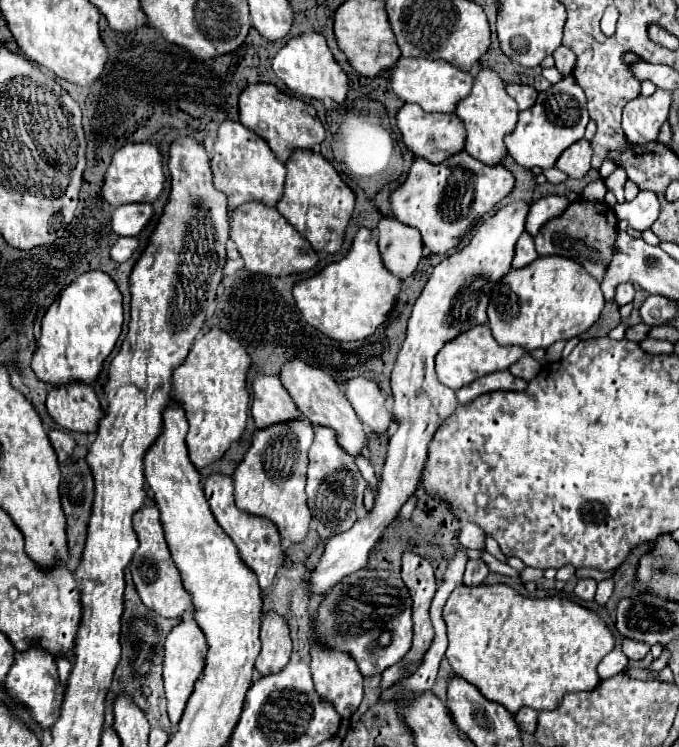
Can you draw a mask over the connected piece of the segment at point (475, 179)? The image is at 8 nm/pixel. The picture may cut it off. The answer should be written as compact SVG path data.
M463 149L437 165L423 157L415 157L405 183L391 193L389 203L401 223L421 231L427 253L447 253L459 245L459 239L463 239L485 213L489 213L505 195L511 193L513 185L515 179L509 169L503 165L489 167L469 157Z

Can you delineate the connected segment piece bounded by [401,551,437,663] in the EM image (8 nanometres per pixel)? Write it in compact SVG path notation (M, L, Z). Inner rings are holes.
M411 551L403 553L401 579L407 585L411 599L413 599L413 631L415 631L415 637L413 637L413 647L411 647L409 655L403 659L403 663L407 663L407 661L421 659L433 641L429 607L431 607L433 595L437 591L437 579L435 579L431 563L425 557L415 555Z

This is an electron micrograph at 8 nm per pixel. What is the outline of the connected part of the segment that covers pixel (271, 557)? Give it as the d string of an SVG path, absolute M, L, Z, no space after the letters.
M213 473L209 479L205 479L205 495L207 495L207 501L211 505L211 511L213 511L215 519L217 519L217 523L225 529L225 533L237 545L243 563L249 565L257 573L259 587L267 589L267 587L271 587L279 567L285 563L285 553L281 549L279 531L277 531L275 525L271 525L269 519L263 519L263 517L257 517L257 515L249 515L249 513L243 513L241 509L237 509L233 491L235 491L233 479L223 477L221 473Z

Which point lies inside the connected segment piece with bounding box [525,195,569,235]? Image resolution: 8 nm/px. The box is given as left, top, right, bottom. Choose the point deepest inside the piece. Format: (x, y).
(540, 212)

